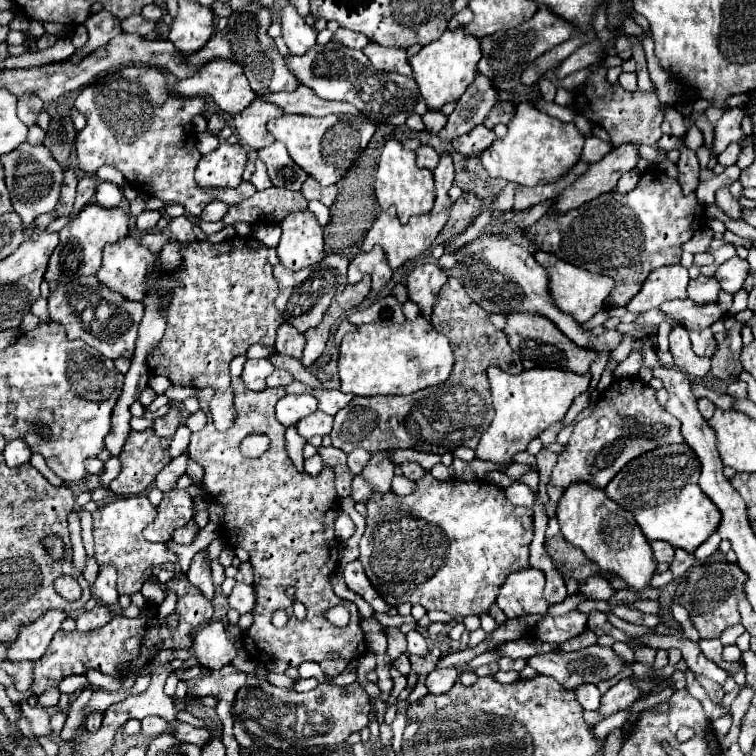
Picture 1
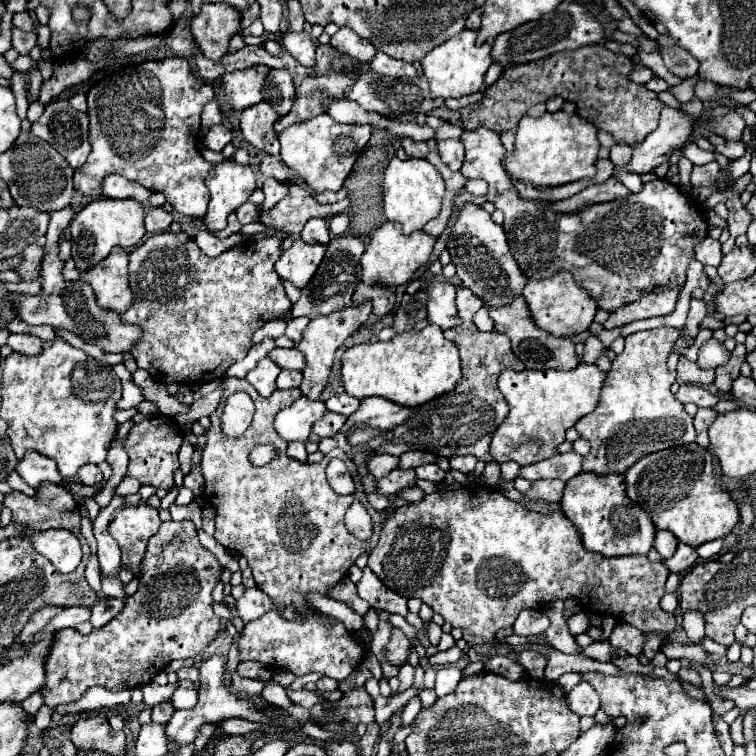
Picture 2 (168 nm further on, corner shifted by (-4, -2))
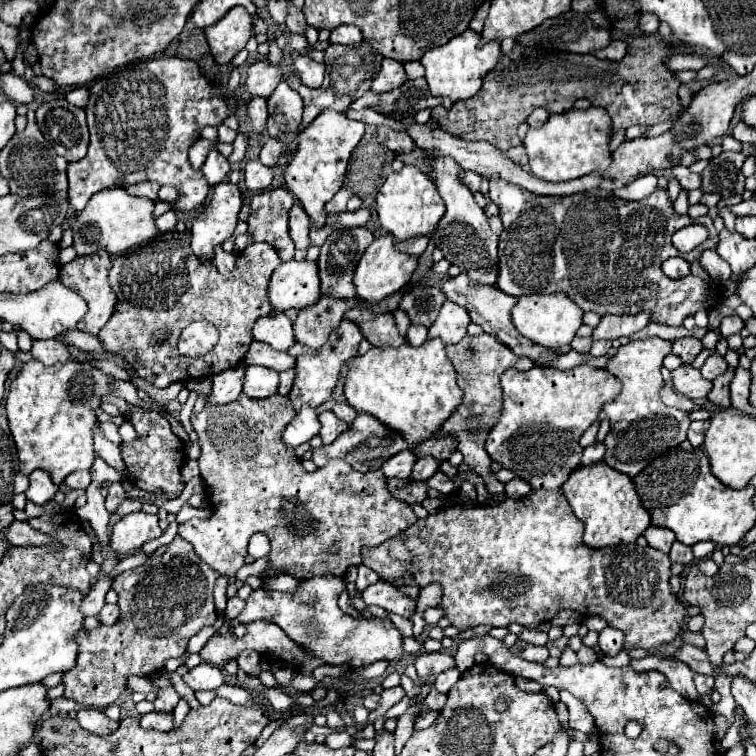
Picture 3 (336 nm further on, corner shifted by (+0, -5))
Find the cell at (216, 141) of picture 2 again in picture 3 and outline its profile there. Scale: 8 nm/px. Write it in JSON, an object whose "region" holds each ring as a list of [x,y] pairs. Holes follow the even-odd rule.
{"region":[[[212,150],[212,152],[208,154],[208,158],[206,158],[206,162],[202,164],[204,178],[208,180],[210,186],[214,186],[214,184],[226,180],[226,176],[228,176],[230,170],[232,170],[230,162],[228,162],[218,150]]]}

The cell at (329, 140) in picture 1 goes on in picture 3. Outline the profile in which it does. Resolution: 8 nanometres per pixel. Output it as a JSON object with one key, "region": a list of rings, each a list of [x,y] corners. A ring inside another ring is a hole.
{"region":[[[322,110],[310,126],[306,126],[298,136],[298,150],[294,152],[290,164],[286,166],[286,186],[300,200],[302,208],[310,216],[310,222],[316,228],[326,226],[324,204],[342,188],[350,152],[364,136],[364,124],[358,120],[346,118],[344,112]]]}

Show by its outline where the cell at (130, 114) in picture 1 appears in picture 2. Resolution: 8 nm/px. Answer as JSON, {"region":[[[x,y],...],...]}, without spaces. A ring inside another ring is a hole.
{"region":[[[180,57],[126,65],[106,75],[88,91],[88,117],[90,117],[88,141],[92,145],[92,151],[88,155],[88,161],[74,173],[74,187],[86,197],[98,199],[100,181],[106,175],[118,173],[154,193],[164,193],[166,201],[178,213],[202,219],[208,205],[208,189],[204,185],[204,179],[208,175],[208,161],[204,161],[204,157],[200,155],[198,135],[200,113],[204,105],[212,101],[212,97],[214,97],[212,85],[198,79],[192,73],[188,61]]]}

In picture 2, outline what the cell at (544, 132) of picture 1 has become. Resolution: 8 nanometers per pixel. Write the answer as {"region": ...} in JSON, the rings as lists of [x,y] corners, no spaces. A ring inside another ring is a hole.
{"region":[[[564,111],[544,113],[542,117],[522,117],[516,129],[514,151],[504,155],[506,173],[514,181],[532,183],[534,187],[558,187],[578,179],[592,177],[596,173],[594,163],[598,159],[596,127],[580,119],[580,115],[568,115]]]}

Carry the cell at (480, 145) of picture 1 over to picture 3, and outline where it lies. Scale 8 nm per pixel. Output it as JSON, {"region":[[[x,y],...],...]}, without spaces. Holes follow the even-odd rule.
{"region":[[[490,178],[490,200],[500,208],[504,232],[498,242],[498,282],[496,286],[510,296],[526,294],[554,294],[562,292],[570,296],[582,310],[592,310],[600,316],[606,314],[638,314],[642,310],[652,312],[652,322],[666,326],[682,326],[688,316],[698,310],[710,310],[722,298],[718,282],[702,270],[698,252],[682,254],[690,262],[690,274],[678,280],[664,276],[662,262],[670,256],[680,256],[672,246],[672,234],[692,220],[674,212],[672,202],[664,190],[656,190],[650,198],[630,202],[616,198],[612,192],[592,190],[570,196],[536,196],[520,186],[512,186],[500,178]]]}

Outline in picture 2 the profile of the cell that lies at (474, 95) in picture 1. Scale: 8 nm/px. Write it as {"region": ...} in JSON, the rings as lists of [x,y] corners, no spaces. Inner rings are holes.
{"region":[[[446,139],[438,143],[438,153],[442,157],[442,161],[452,169],[452,171],[460,171],[462,161],[464,161],[464,147],[462,143],[458,143],[456,139]]]}

